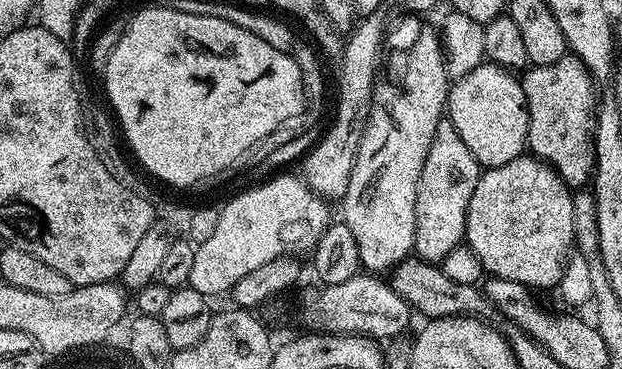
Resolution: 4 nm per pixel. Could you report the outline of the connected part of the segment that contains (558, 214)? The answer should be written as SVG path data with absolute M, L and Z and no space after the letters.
M523 155L495 169L485 170L472 191L466 216L465 244L480 259L483 270L490 277L512 279L531 291L558 287L565 275L566 264L571 260L570 248L574 245L574 197L571 186L562 176L533 155Z

